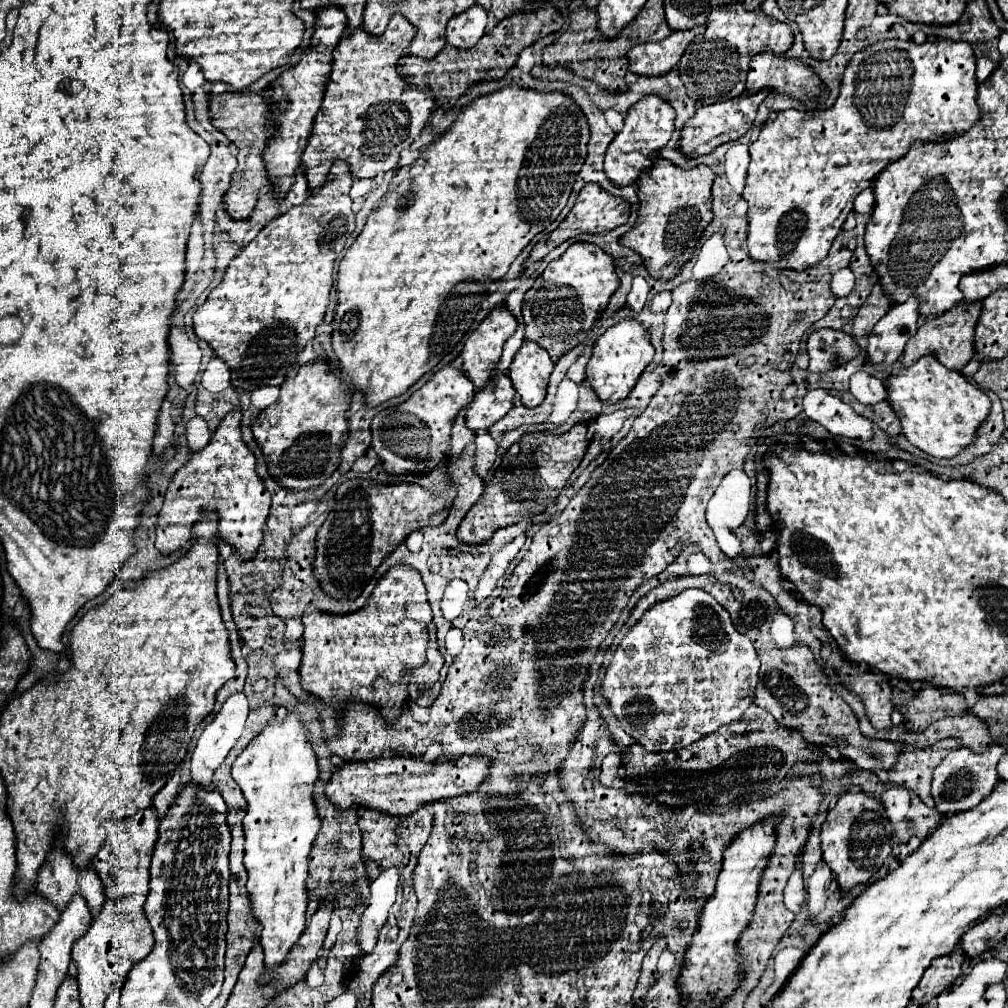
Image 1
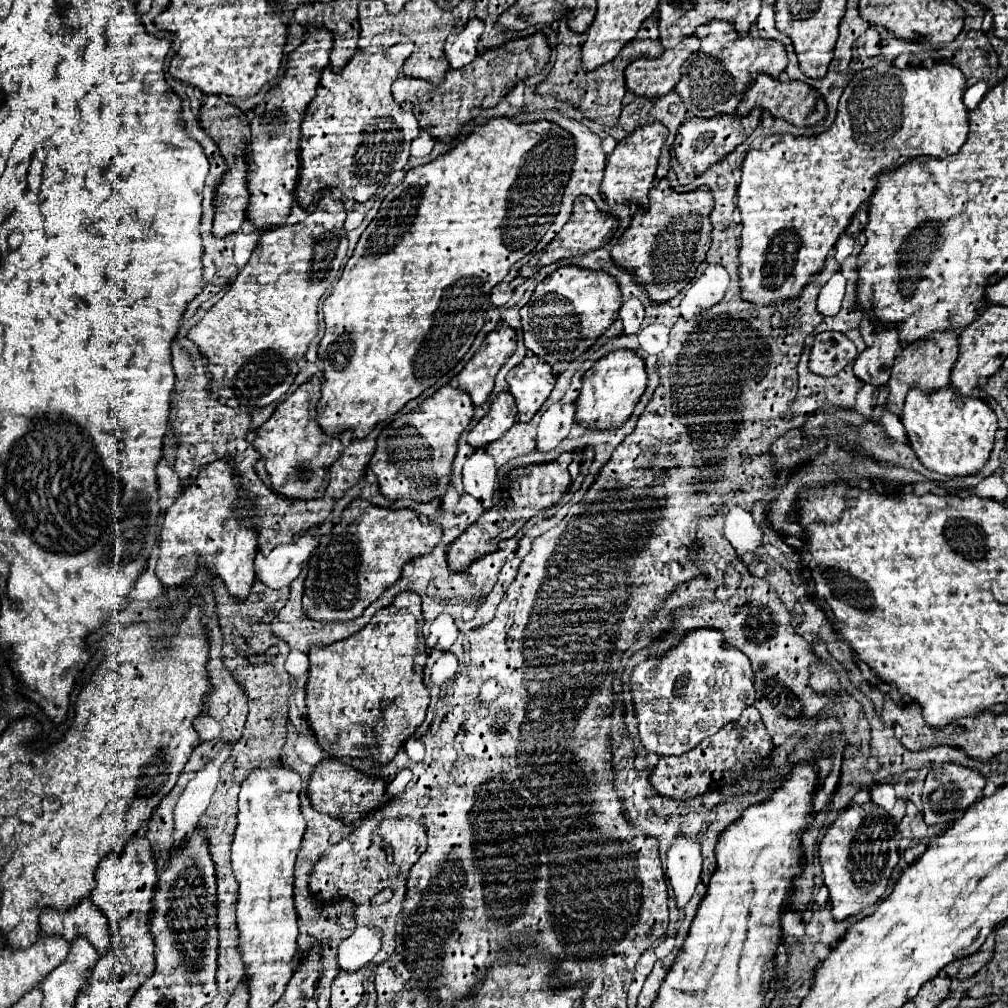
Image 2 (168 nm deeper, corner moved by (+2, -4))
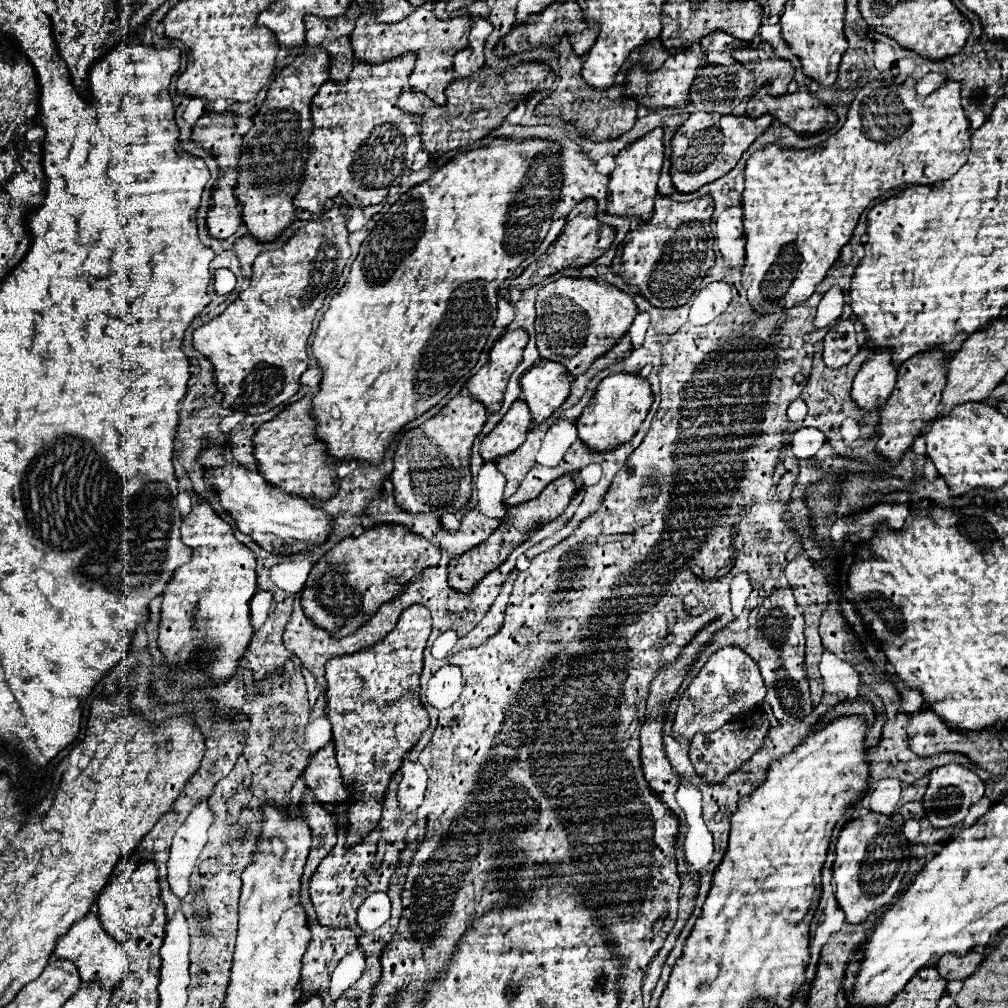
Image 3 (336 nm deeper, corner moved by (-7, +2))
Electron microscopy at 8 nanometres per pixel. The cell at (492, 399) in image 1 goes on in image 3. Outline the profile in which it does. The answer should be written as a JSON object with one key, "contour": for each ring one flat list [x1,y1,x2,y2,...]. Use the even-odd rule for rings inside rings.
{"contour":[[515,400,501,422,481,440,483,460,495,460,503,454,517,450,525,442,525,434,531,428,529,408,523,400]]}

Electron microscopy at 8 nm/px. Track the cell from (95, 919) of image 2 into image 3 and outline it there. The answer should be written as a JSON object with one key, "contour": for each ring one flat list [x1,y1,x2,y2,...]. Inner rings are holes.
{"contour":[[89,912,83,920,73,924,71,930,57,940,53,952,59,958,73,960,73,964,77,966,77,970,81,974,81,980,99,980,105,990,113,990,117,984,121,984,121,980,127,974,125,972,127,970,127,958,125,958,123,944,117,942,111,934,107,934,103,930,99,916,95,912]]}

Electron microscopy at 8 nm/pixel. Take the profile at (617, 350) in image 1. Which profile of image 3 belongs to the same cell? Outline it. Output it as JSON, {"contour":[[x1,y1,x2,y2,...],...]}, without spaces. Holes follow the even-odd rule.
{"contour":[[611,374,599,382,595,394,577,420,579,438,593,450,609,450,633,438,653,404,653,392,641,374]]}

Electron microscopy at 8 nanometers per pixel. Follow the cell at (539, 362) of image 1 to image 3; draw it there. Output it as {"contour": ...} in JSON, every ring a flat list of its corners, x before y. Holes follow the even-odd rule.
{"contour":[[541,360,521,378,523,398,531,410,533,426,547,420,569,396,569,374,563,364]]}

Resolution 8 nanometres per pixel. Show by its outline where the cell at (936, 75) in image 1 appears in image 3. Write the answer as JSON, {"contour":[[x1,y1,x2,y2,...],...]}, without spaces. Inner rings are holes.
{"contour":[[881,78,871,80,869,84,859,88,857,96,853,98,853,102,849,106,845,126,837,134,829,136,823,144,811,146,811,148,801,148,801,150,799,148,781,148,777,144,769,144,761,150,755,150,749,156,747,166,745,166,745,190,743,190,743,204,741,204,743,206,745,238,747,238,747,246,745,246,747,256,745,256,745,266,743,266,743,288,747,290,747,298,749,298,751,306,761,314,771,314,771,312,779,312,779,308,791,308,791,306,805,302,815,292,815,286,827,276,827,270,839,258,841,248,849,242,849,238,851,238,851,234,859,222,859,216,871,204,871,200,885,196,893,188,903,188,903,186,913,186,913,184,935,184,939,180,947,180,967,162,969,150,971,150,971,130,969,130,969,120,967,120,963,106,961,106,961,82,945,80,935,92,921,98,921,96,917,96,915,88,909,86,907,82,897,84,895,80,887,82]]}

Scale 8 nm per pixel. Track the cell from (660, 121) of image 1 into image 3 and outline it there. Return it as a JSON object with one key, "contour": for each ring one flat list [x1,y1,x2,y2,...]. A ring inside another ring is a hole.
{"contour":[[655,128,637,142,629,144,615,158,617,166,611,172,609,196,607,196,607,212,617,216,639,216,641,220,649,220,653,216,653,204,657,196,657,180,663,162,663,128]]}

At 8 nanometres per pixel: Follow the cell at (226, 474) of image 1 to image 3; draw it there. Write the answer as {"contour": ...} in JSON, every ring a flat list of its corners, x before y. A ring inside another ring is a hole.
{"contour":[[205,498,199,500,187,518,183,518,181,536,195,552,191,562,177,568,167,582,161,604,159,648,167,666,179,666,185,664,195,650,203,648,201,644,209,644,207,648,215,648,217,652,209,672,213,680,219,682,237,670,237,660,243,656,253,636,249,602,257,592,257,556,235,538,233,528]]}

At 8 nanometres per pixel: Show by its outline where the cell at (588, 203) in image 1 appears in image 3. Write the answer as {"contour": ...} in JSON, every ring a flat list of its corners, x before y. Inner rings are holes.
{"contour":[[583,200,579,202,573,212,567,216,567,222,565,222,565,228,561,232,561,236,557,238,557,242,551,246,551,250,543,256,543,260,539,260,535,266,527,268,521,276,517,276,515,280,511,280,511,288,519,288,519,290,525,290,541,280,545,280,547,276,551,276,553,272,557,270,563,270,563,268,569,268,569,266,585,266,593,260,597,260,615,240,615,228,613,226,607,226,607,224,601,224,597,220,597,200]]}

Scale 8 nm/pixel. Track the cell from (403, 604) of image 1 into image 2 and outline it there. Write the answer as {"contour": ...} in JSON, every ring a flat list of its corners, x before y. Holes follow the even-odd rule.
{"contour":[[402,592,396,596,396,600,388,606,388,608,382,608,374,618,372,622,360,630,358,634,342,640,342,642,336,642,332,646,326,646,326,648,312,648,310,650,310,676,308,676,308,684,306,684,306,706,308,706,308,720,310,720,310,726,318,738,318,744,320,748,332,756,332,758,368,758,368,760,374,760,376,764,380,766,386,766,394,756,396,752,400,750,400,746,416,734,418,726,424,722,424,716,426,716,426,708,430,704,430,692,428,688,424,686,424,664,426,664,426,654,424,654,424,648,422,648,422,626,424,626,424,618,422,618,422,610,420,610,420,596,414,594,414,592]]}

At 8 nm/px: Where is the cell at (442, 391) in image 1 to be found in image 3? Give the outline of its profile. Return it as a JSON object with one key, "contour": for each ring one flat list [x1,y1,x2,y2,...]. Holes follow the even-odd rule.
{"contour":[[457,394,439,414,423,422,419,428,405,432,393,454,393,492,399,508,407,512,457,512,471,496,469,456,475,436,487,420,487,410,473,396]]}

